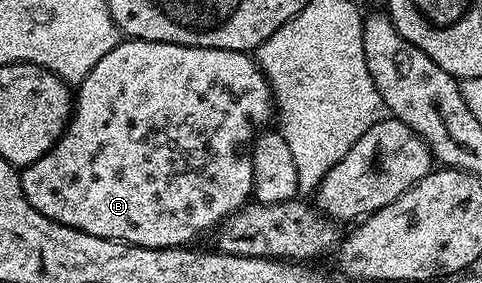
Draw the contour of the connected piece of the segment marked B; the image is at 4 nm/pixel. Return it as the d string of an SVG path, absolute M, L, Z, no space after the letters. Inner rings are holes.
M125 38L116 44L74 91L74 110L68 126L59 141L38 161L20 171L20 184L26 201L47 219L58 221L64 227L73 227L82 233L119 243L133 243L139 247L183 247L192 245L203 231L219 228L229 216L249 202L252 195L252 156L249 151L254 132L271 124L274 119L274 100L268 88L268 79L251 54L209 47L187 47L162 41L142 41Z

